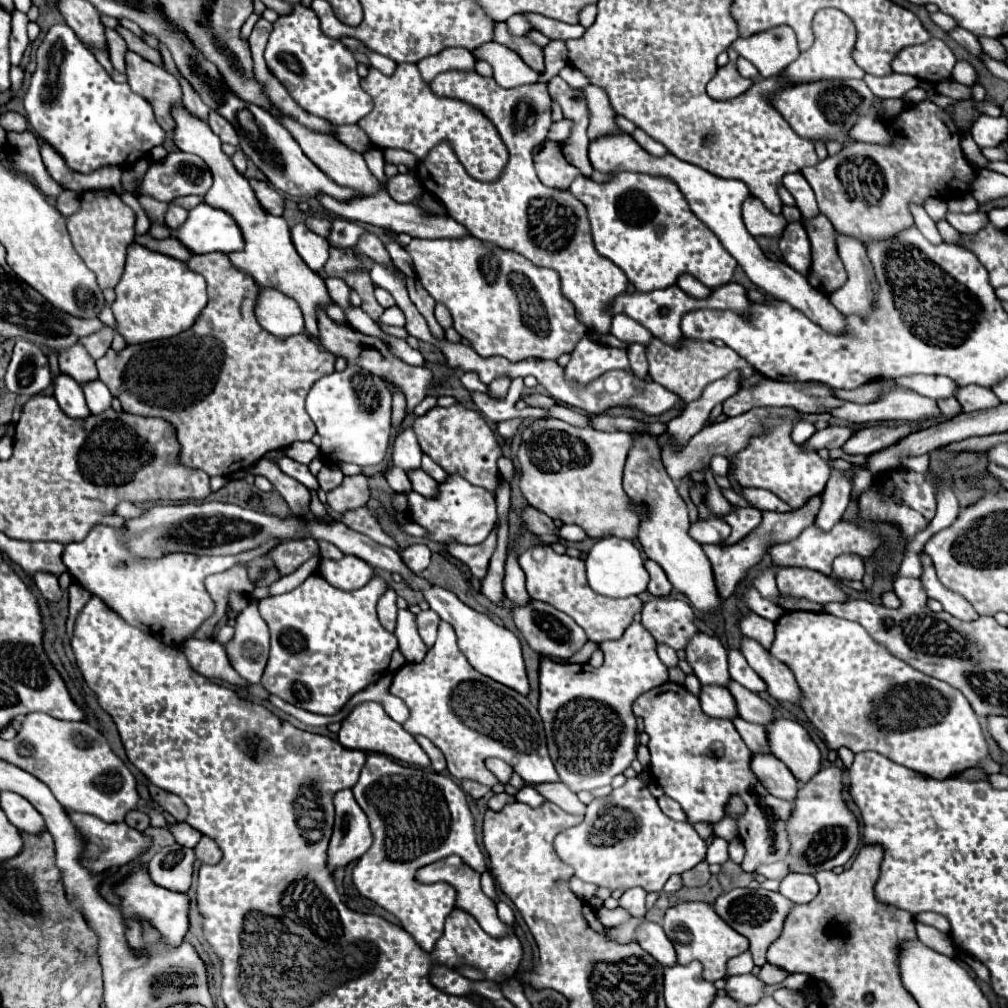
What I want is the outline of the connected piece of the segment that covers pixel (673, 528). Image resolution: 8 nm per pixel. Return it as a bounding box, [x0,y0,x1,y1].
[622,432,722,612]

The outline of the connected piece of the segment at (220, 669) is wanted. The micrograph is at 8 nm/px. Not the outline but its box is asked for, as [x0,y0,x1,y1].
[180,638,250,686]

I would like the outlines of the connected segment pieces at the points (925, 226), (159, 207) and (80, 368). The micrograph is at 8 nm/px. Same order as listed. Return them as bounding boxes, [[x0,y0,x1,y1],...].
[[910,204,942,244],[140,196,168,222],[58,344,98,384]]

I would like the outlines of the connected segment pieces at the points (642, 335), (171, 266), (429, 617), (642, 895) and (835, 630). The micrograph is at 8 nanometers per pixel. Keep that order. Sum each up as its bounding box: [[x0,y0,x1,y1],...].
[[610,316,652,346],[110,244,206,344],[416,610,440,648],[620,888,646,916],[770,612,988,780]]

